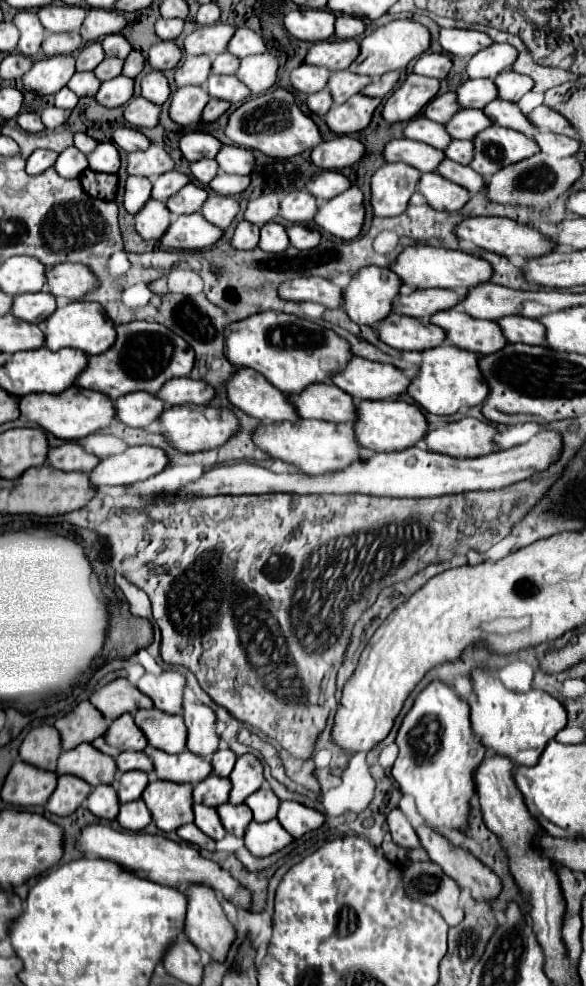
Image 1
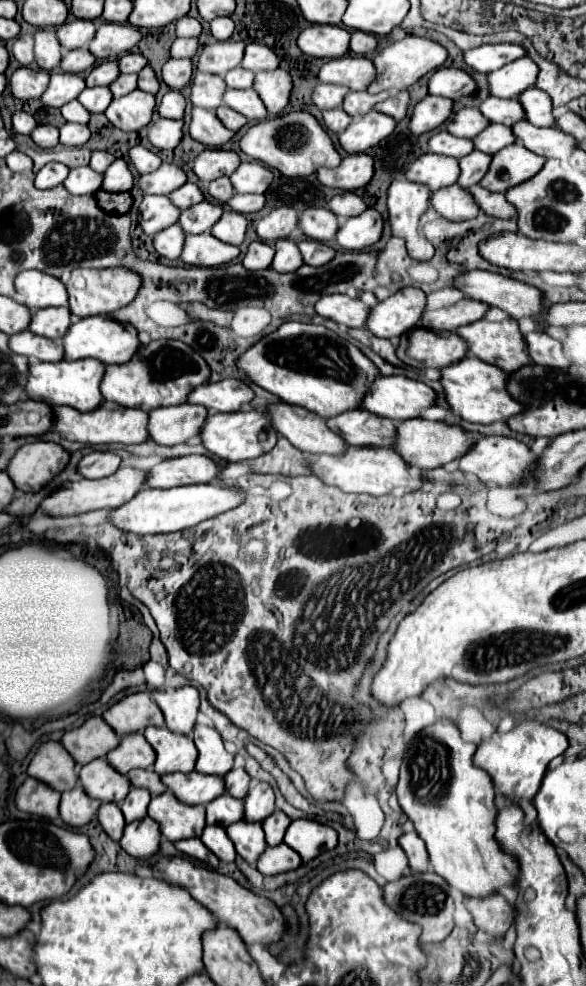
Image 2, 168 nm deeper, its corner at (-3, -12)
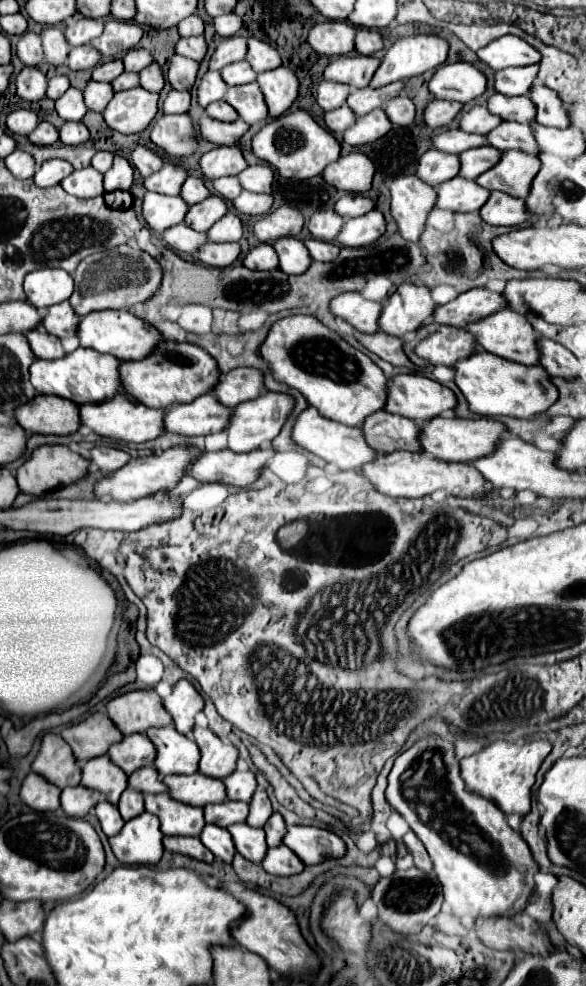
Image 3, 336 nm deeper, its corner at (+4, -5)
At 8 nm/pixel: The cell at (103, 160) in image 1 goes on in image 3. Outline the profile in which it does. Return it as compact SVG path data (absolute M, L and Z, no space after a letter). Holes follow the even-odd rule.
M115 156L111 170L105 174L105 192L129 190L133 184L133 168L123 156Z

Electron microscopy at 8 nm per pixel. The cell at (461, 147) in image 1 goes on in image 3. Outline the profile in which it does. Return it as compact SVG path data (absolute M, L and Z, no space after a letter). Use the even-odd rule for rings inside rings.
M481 146L481 148L465 150L463 154L459 154L459 158L461 158L459 176L475 180L483 172L487 172L487 168L493 168L499 162L499 156L501 156L501 150L497 150L493 146Z

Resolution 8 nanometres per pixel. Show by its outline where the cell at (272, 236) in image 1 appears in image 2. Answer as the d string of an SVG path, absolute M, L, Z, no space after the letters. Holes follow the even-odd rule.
M278 239L274 249L276 249L276 255L274 255L270 267L276 269L278 273L292 273L300 265L304 265L302 255L300 255L300 251L298 251L294 241L290 241L290 239Z

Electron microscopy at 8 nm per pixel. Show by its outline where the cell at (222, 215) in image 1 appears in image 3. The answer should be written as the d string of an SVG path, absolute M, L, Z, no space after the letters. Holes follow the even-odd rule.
M231 210L225 218L219 220L209 232L207 232L211 242L239 242L243 238L243 222L239 216Z

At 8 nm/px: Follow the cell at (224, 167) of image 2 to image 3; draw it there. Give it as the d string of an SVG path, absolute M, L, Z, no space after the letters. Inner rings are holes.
M217 146L201 156L201 170L203 176L209 180L221 176L237 176L247 168L247 162L237 146Z

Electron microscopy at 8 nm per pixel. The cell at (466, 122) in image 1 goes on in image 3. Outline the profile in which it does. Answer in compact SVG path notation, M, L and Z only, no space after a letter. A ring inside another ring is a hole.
M501 122L495 130L487 134L487 138L489 138L489 144L499 150L521 150L535 156L539 154L539 146L535 144L531 124Z

